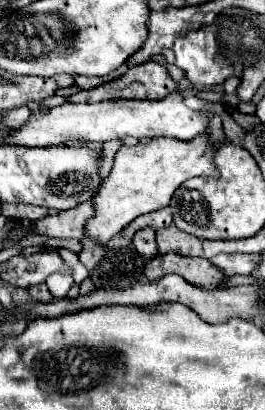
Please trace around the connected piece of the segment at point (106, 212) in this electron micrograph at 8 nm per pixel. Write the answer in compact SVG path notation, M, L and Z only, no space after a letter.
M208 132L196 140L160 140L138 142L134 146L122 146L114 156L110 176L102 182L98 194L92 200L94 216L84 226L84 238L98 240L104 248L108 240L126 228L134 218L160 210L170 204L174 190L194 176L218 176L214 162L214 148L208 146Z

